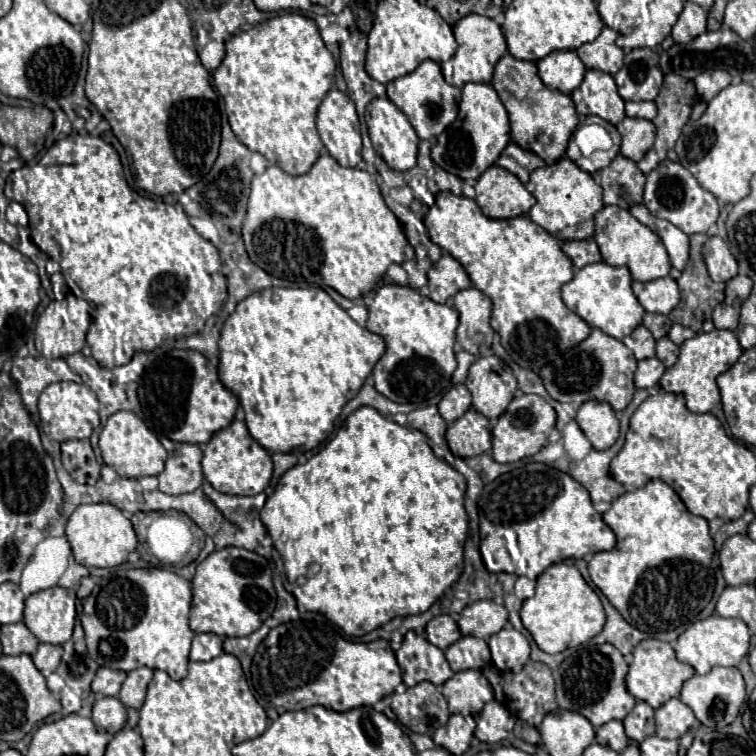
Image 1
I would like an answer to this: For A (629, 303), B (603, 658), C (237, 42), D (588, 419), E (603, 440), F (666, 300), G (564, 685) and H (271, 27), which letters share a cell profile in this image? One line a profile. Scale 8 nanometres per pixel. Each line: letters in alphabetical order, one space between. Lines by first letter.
A
B G
C H
D E
F

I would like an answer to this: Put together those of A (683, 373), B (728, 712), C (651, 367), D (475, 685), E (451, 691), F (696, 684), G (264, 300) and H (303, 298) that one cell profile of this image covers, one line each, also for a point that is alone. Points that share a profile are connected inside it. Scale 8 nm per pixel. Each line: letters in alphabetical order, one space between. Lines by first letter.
A
B F
C
D E
G H

